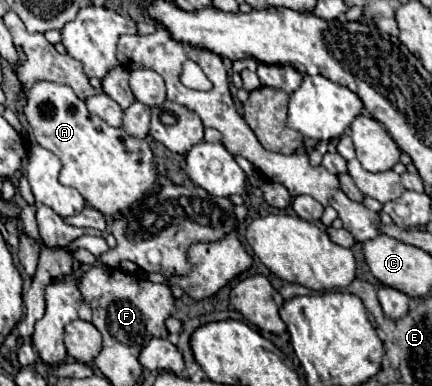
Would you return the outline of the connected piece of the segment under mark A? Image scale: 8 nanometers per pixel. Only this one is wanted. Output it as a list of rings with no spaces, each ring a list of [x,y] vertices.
[[[40,80],[34,82],[32,88],[24,90],[24,96],[22,112],[36,142],[54,152],[62,162],[58,176],[60,184],[76,188],[88,206],[100,210],[102,214],[116,214],[140,200],[152,188],[156,170],[148,144],[90,114],[86,104],[72,92],[70,86]]]

